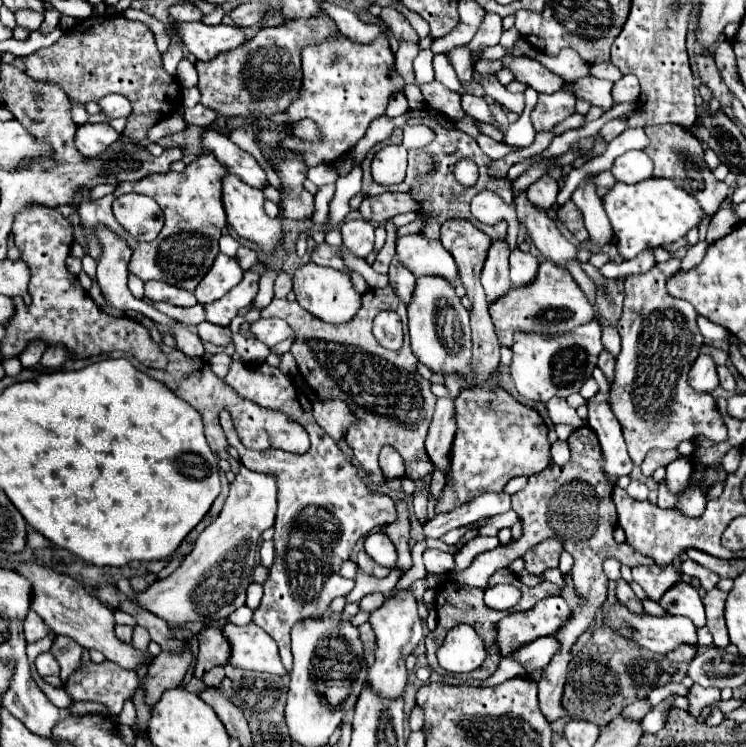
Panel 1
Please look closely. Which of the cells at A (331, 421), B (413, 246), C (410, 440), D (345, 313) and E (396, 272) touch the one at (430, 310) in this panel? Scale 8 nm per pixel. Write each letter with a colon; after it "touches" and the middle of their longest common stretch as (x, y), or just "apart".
A: apart
B: touches (438, 276)
C: touches (415, 355)
D: apart
E: touches (413, 290)

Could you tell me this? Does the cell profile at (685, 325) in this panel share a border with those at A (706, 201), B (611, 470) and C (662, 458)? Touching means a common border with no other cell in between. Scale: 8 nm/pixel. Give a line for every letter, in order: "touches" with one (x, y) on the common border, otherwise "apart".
A: apart
B: touches (620, 427)
C: touches (656, 448)

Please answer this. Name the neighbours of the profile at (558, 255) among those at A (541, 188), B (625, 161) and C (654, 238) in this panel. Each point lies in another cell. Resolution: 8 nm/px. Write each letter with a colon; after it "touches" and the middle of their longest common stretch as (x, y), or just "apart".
A: touches (532, 202)
B: apart
C: apart

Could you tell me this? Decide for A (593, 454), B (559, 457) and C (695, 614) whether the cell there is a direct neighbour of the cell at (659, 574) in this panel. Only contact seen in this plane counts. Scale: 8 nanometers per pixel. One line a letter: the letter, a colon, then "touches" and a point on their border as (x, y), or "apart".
A: touches (642, 565)
B: apart
C: touches (669, 589)

